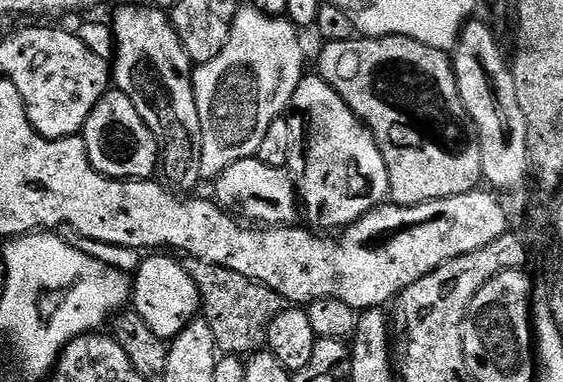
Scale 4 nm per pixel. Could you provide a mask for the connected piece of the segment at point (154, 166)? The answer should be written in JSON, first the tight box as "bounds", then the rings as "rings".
{"bounds":[83,88,159,180],"rings":[[[110,88],[95,104],[83,131],[87,156],[91,164],[106,178],[149,180],[159,170],[159,147],[151,128],[143,124],[135,104],[122,90]]]}

